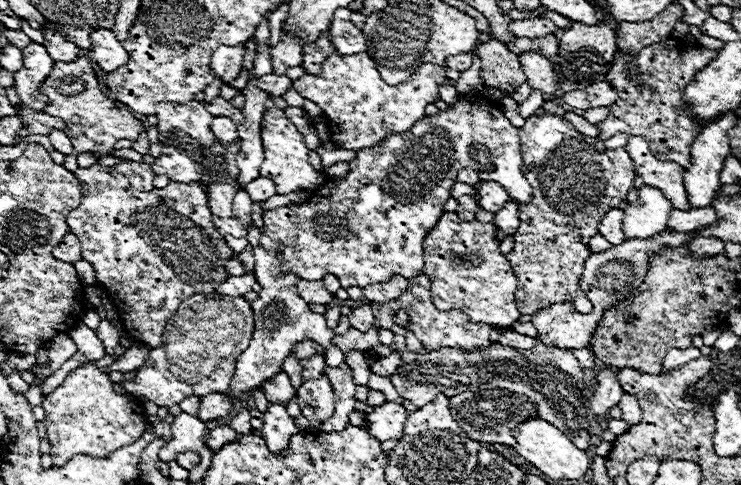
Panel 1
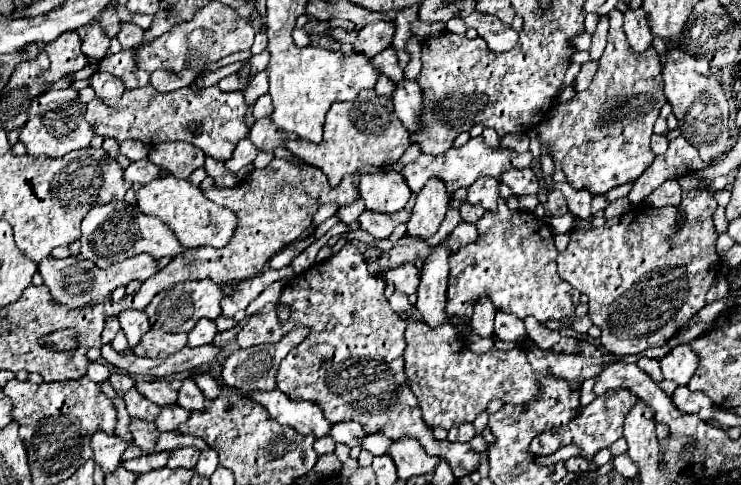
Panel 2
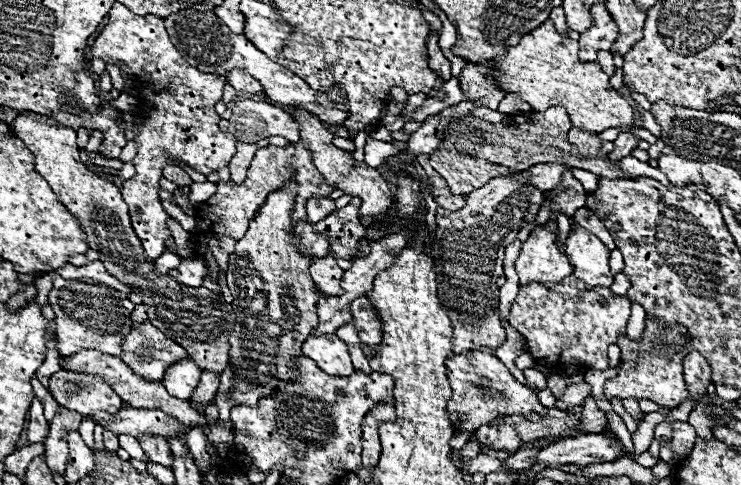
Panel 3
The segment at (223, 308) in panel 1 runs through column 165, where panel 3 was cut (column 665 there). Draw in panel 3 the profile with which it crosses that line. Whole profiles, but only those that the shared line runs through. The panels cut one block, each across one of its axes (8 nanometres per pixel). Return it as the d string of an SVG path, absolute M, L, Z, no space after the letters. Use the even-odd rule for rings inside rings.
M646 320L646 328L642 334L642 342L632 342L628 336L618 338L618 346L622 350L622 364L616 378L608 380L604 386L606 400L610 398L650 398L664 408L676 408L678 404L690 400L690 392L682 374L682 360L688 352L680 352L678 344L682 344L682 328L672 326L670 330L658 326L652 320Z

